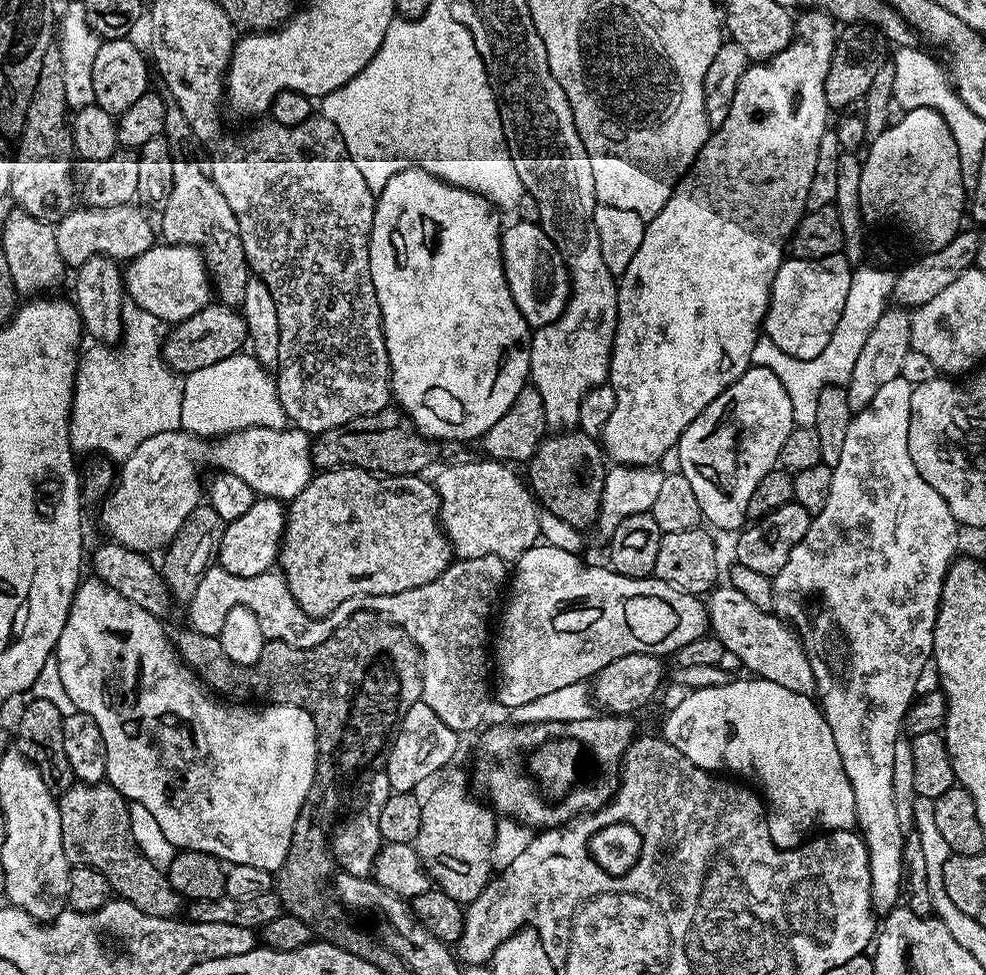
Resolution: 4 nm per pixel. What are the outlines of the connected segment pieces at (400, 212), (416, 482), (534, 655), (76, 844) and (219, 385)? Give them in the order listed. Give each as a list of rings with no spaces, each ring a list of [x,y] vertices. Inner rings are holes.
[[[407,168],[399,172],[390,180],[386,182],[386,186],[376,196],[376,213],[374,214],[374,222],[372,223],[372,237],[370,238],[370,278],[372,285],[376,291],[378,298],[378,306],[380,307],[380,320],[384,323],[384,337],[386,338],[386,350],[388,351],[388,361],[390,362],[390,370],[392,371],[392,394],[395,403],[399,405],[405,416],[412,421],[420,433],[424,436],[436,440],[472,440],[472,442],[479,441],[480,437],[485,432],[490,430],[490,426],[494,426],[494,422],[498,422],[498,418],[502,418],[502,414],[506,414],[506,410],[510,410],[510,406],[514,402],[514,398],[518,398],[518,394],[529,383],[530,373],[528,367],[530,366],[530,350],[528,349],[530,343],[530,329],[526,318],[522,318],[522,314],[518,310],[518,306],[514,302],[514,298],[510,294],[510,286],[506,282],[506,274],[504,273],[504,259],[502,258],[502,250],[500,249],[500,233],[502,231],[502,223],[498,217],[497,209],[489,204],[486,198],[482,198],[478,194],[474,194],[465,188],[455,188],[453,184],[448,184],[445,180],[440,180],[436,176],[432,176],[426,170],[421,168]]]
[[[329,468],[320,470],[313,475],[312,480],[286,508],[284,522],[284,539],[280,541],[278,568],[284,577],[290,594],[298,602],[298,606],[307,616],[317,618],[331,617],[332,613],[343,609],[352,599],[366,596],[397,596],[403,592],[414,590],[418,586],[426,586],[434,582],[454,562],[454,553],[443,528],[440,526],[440,495],[436,493],[436,485],[431,479],[423,480],[423,475],[414,476],[377,476],[361,468]]]
[[[538,542],[533,548],[522,553],[519,560],[515,561],[514,575],[510,580],[512,597],[509,598],[508,605],[504,608],[504,617],[500,620],[500,637],[497,640],[495,637],[494,640],[494,672],[495,675],[496,672],[500,675],[500,685],[497,688],[495,685],[494,696],[495,699],[496,696],[500,699],[500,704],[505,710],[526,706],[528,702],[533,702],[534,699],[541,698],[544,694],[553,693],[554,690],[559,690],[564,686],[591,681],[596,673],[606,666],[610,666],[610,662],[614,662],[618,658],[626,658],[630,654],[646,654],[657,658],[671,657],[680,647],[705,635],[706,629],[709,627],[708,610],[701,597],[691,596],[682,590],[674,590],[674,586],[655,578],[646,580],[626,578],[622,574],[613,572],[611,567],[599,568],[596,564],[583,564],[580,560],[582,559],[579,555],[567,553],[566,550],[560,550],[557,546]]]
[[[76,782],[65,792],[59,793],[58,803],[62,818],[62,850],[66,850],[69,865],[98,870],[98,874],[102,874],[102,878],[106,878],[106,882],[110,882],[113,893],[119,899],[138,906],[138,910],[142,910],[142,914],[150,914],[154,918],[172,918],[177,915],[176,911],[179,910],[180,904],[182,908],[182,898],[170,886],[167,875],[162,871],[161,866],[150,862],[146,858],[146,854],[135,844],[128,813],[130,804],[117,788],[107,782],[98,784]]]
[[[241,350],[235,356],[222,358],[222,362],[214,362],[214,366],[205,366],[203,370],[194,370],[183,377],[184,393],[182,394],[182,418],[180,428],[191,436],[203,437],[204,432],[212,431],[213,437],[219,438],[231,432],[241,432],[247,428],[283,429],[286,417],[282,410],[282,402],[276,393],[275,379],[269,369],[262,367],[251,354]]]

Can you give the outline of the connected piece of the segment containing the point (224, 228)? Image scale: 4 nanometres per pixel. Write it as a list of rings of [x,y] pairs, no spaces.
[[[169,106],[166,110],[166,122],[162,133],[172,151],[174,166],[174,182],[170,190],[170,198],[162,205],[164,217],[158,220],[158,232],[170,244],[185,244],[196,248],[204,257],[204,265],[208,268],[214,296],[221,304],[239,306],[242,296],[246,294],[246,282],[250,275],[248,259],[242,246],[242,238],[238,230],[238,218],[234,210],[230,210],[230,202],[222,198],[218,186],[211,180],[209,173],[200,169],[200,164],[192,160],[188,153],[188,140],[193,139],[190,122],[182,114],[182,110]]]

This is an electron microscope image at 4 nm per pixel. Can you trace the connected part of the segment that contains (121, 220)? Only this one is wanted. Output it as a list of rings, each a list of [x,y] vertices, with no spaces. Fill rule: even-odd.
[[[135,203],[110,206],[109,209],[77,206],[66,218],[54,225],[58,254],[62,254],[65,265],[69,269],[81,268],[92,256],[109,256],[111,260],[123,261],[124,248],[128,248],[129,257],[140,256],[150,250],[154,243],[154,224],[147,220],[136,209]]]

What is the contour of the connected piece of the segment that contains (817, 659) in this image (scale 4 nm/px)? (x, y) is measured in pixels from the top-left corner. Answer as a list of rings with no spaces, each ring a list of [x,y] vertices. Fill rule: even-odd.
[[[896,376],[874,394],[876,404],[867,404],[853,415],[850,426],[846,430],[846,443],[843,445],[842,458],[838,458],[838,466],[831,468],[832,481],[830,482],[830,498],[826,498],[826,506],[822,506],[820,512],[815,513],[812,525],[806,530],[806,538],[790,550],[790,558],[786,558],[786,566],[782,566],[780,572],[775,573],[772,580],[772,593],[775,596],[775,611],[785,621],[790,622],[797,636],[804,642],[804,649],[810,658],[810,670],[814,670],[814,682],[816,683],[816,696],[818,703],[828,719],[830,730],[834,734],[834,742],[838,746],[838,754],[842,758],[842,766],[846,770],[846,778],[850,778],[850,786],[854,790],[854,806],[856,807],[856,828],[859,835],[864,837],[864,844],[868,847],[868,865],[870,874],[873,872],[895,872],[899,876],[905,875],[902,864],[904,833],[898,826],[897,811],[894,810],[894,744],[895,740],[902,736],[904,716],[908,708],[916,699],[915,683],[918,674],[926,660],[932,658],[932,643],[934,642],[934,626],[938,606],[942,598],[942,586],[948,573],[948,567],[953,560],[957,559],[956,531],[958,525],[954,514],[950,514],[950,506],[918,474],[914,462],[908,453],[908,431],[910,430],[910,394],[914,385]]]

